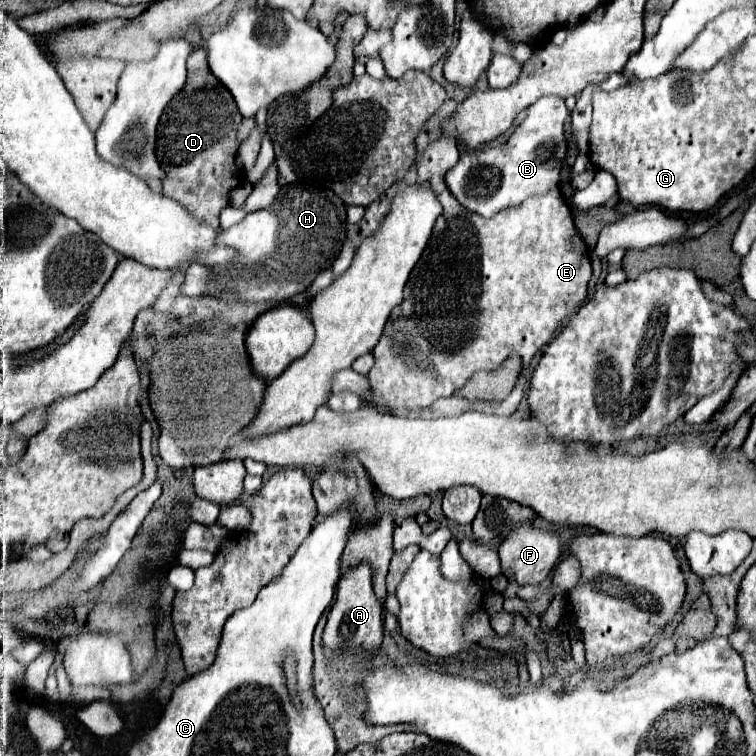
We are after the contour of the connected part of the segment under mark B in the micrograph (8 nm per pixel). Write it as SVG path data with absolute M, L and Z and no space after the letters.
M542 97L530 109L526 119L516 127L506 143L466 151L460 161L446 173L446 185L468 211L492 217L498 211L516 207L532 195L548 193L558 187L562 161L566 155L564 121L570 111L560 97Z

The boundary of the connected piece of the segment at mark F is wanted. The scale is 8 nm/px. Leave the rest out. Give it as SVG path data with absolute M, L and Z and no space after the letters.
M530 525L516 527L500 545L498 557L502 563L502 575L510 581L516 581L518 585L538 585L542 583L550 571L556 567L558 559L562 555L562 543L560 537L554 533L548 533L544 529L536 529Z

